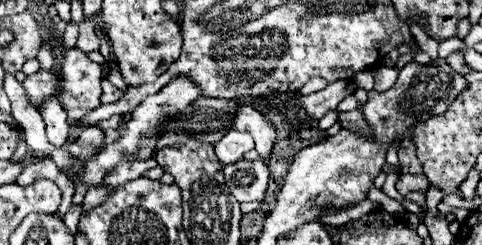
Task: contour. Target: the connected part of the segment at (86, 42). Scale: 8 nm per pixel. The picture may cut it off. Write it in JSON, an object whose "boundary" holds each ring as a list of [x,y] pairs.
{"boundary":[[[83,18],[83,20],[79,22],[77,48],[81,48],[83,52],[99,50],[99,38],[95,36],[95,32],[93,32],[93,28],[91,28],[91,20],[89,20],[89,18]]]}

